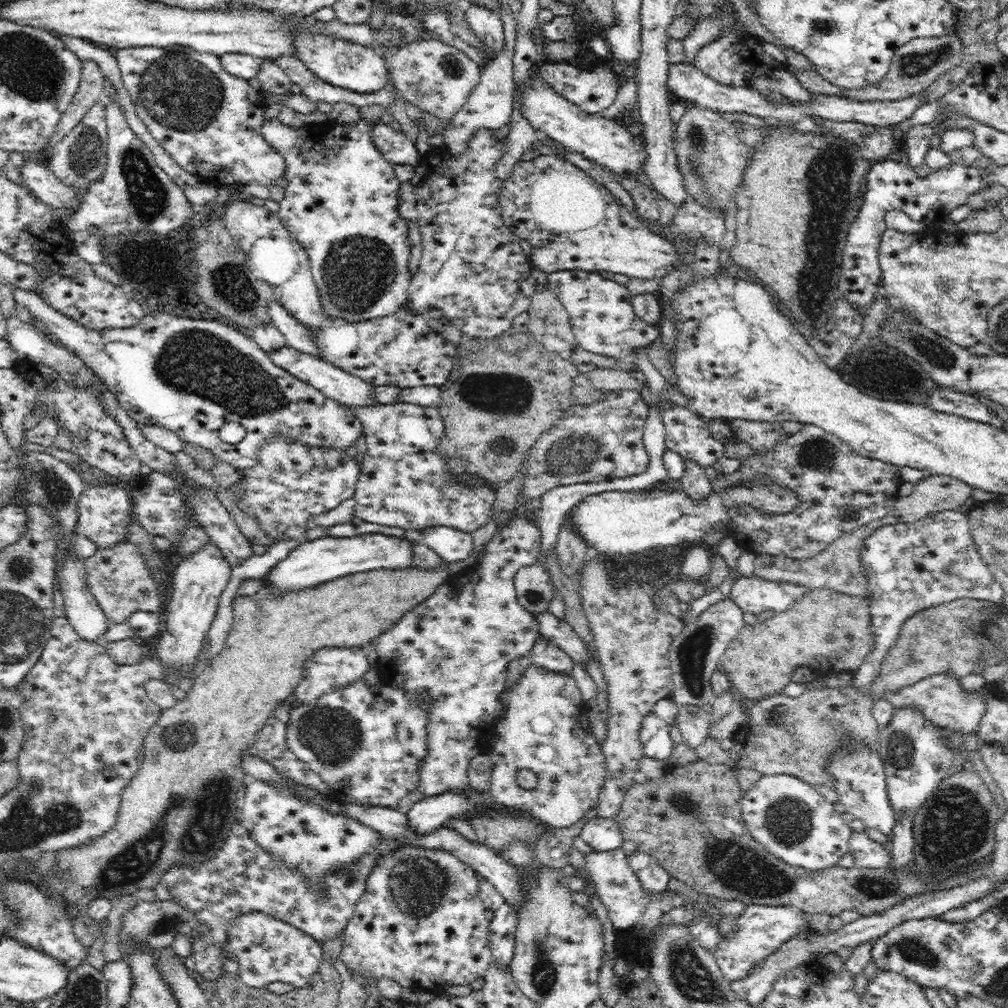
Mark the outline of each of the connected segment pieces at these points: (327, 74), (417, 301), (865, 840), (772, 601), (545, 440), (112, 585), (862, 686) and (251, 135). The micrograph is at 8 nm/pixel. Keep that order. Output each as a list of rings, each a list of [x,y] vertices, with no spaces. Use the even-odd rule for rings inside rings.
[[[294,30],[294,38],[295,56],[306,63],[306,67],[312,73],[316,73],[318,78],[335,87],[347,88],[354,92],[376,92],[376,90],[382,90],[388,78],[391,78],[391,71],[388,71],[388,66],[386,66],[387,59],[382,57],[382,52],[372,47],[354,44],[335,36],[312,34],[305,30],[298,30],[298,32]]]
[[[478,128],[478,130],[468,138],[468,148],[466,148],[462,154],[452,154],[446,148],[431,148],[427,153],[420,155],[420,159],[415,166],[416,175],[407,182],[400,184],[400,190],[398,190],[398,213],[407,221],[414,219],[420,224],[418,228],[420,229],[423,243],[420,265],[415,274],[411,277],[408,286],[407,302],[404,304],[404,308],[407,308],[407,310],[413,314],[423,315],[426,315],[431,309],[439,309],[444,314],[445,322],[460,329],[462,334],[475,339],[493,339],[512,328],[511,324],[513,320],[522,312],[529,310],[531,299],[535,294],[534,286],[537,284],[537,282],[531,278],[531,271],[534,267],[531,265],[530,257],[526,256],[522,251],[521,238],[510,233],[509,228],[504,224],[500,216],[498,203],[503,181],[495,177],[495,170],[493,168],[499,156],[502,156],[504,141],[505,139],[499,140],[499,138],[496,138],[494,131],[489,128]]]
[[[852,830],[849,852],[853,855],[855,866],[866,869],[882,869],[889,866],[891,854],[886,845],[873,841],[864,833]]]
[[[756,575],[740,577],[733,583],[730,598],[742,612],[755,615],[765,610],[789,609],[808,589],[794,583],[777,583]]]
[[[635,390],[606,391],[607,397],[596,404],[573,404],[552,428],[542,432],[522,458],[525,472],[517,510],[526,501],[538,506],[542,494],[557,486],[582,482],[633,478],[642,474],[649,464],[643,443],[643,430],[648,416],[649,399]]]
[[[124,541],[112,548],[97,548],[93,556],[84,559],[86,583],[92,595],[111,624],[128,622],[136,610],[156,612],[164,617],[164,609],[158,597],[159,588],[152,577],[152,567],[146,565],[146,557],[132,542]]]
[[[946,509],[915,521],[878,528],[864,539],[861,548],[869,590],[873,647],[859,669],[852,673],[852,686],[863,694],[870,694],[884,656],[898,640],[902,624],[916,612],[961,598],[1003,602],[1004,589],[995,582],[978,554],[966,513]]]
[[[174,46],[174,48],[126,47],[117,49],[114,56],[121,72],[121,79],[135,106],[138,118],[145,123],[147,129],[151,132],[151,135],[161,144],[165,152],[168,153],[182,169],[197,176],[202,183],[215,187],[224,186],[226,184],[233,184],[233,186],[237,186],[238,184],[248,184],[250,180],[259,182],[264,186],[270,186],[270,184],[274,185],[276,179],[280,178],[280,176],[284,177],[286,161],[284,161],[282,153],[276,151],[272,145],[268,144],[266,139],[262,137],[262,133],[260,133],[260,128],[265,121],[265,109],[268,105],[266,99],[262,96],[261,92],[254,89],[247,80],[238,78],[237,76],[226,72],[226,70],[220,66],[221,60],[218,60],[218,56],[214,56],[214,54],[200,54],[200,52],[194,52],[192,48],[178,48],[178,46]]]

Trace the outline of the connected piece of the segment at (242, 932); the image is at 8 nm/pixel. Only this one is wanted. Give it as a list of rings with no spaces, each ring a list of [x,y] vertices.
[[[247,912],[230,923],[227,944],[238,958],[244,984],[262,988],[271,982],[287,982],[296,988],[307,985],[319,969],[323,952],[320,943],[294,925],[262,912]]]

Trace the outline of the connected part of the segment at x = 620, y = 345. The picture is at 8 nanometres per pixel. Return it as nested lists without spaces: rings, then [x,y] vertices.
[[[560,270],[547,277],[548,289],[556,294],[570,316],[570,324],[577,344],[593,353],[607,357],[635,354],[640,347],[647,347],[659,338],[658,325],[640,319],[632,307],[632,295],[626,285],[607,280],[599,273],[578,270]]]

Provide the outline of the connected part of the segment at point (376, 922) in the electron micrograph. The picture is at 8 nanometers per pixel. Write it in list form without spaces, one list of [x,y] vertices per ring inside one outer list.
[[[406,844],[372,869],[365,891],[343,930],[340,961],[352,974],[370,975],[372,980],[390,978],[402,987],[428,990],[434,985],[464,986],[485,976],[492,960],[489,924],[483,900],[478,894],[477,871],[443,849]]]

